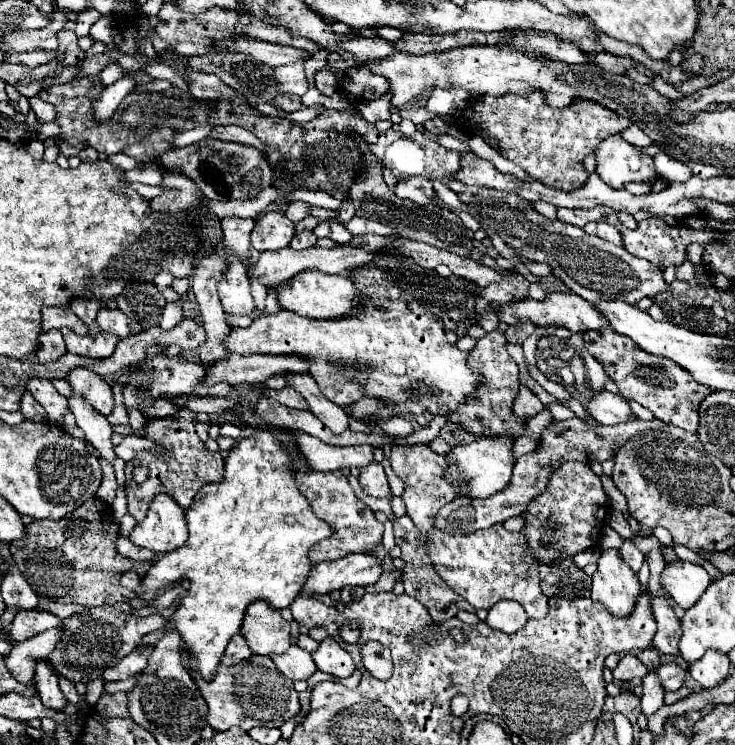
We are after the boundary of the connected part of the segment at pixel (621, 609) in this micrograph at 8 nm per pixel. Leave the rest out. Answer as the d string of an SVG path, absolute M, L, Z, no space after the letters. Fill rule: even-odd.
M618 548L604 550L598 560L598 570L592 576L592 600L602 602L610 614L628 616L642 590L636 572L620 558Z

